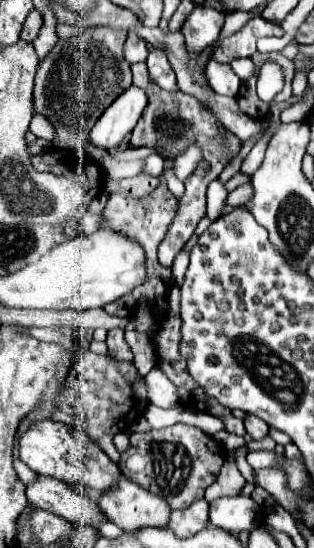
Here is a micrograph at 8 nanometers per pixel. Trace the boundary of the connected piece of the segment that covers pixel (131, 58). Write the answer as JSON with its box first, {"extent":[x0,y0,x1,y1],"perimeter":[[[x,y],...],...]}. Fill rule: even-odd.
{"extent":[125,30,149,64],"perimeter":[[[135,30],[129,32],[129,38],[125,42],[125,58],[129,64],[135,64],[135,62],[145,62],[147,60],[147,54],[149,54],[149,48],[145,44],[145,40],[141,40]]]}

